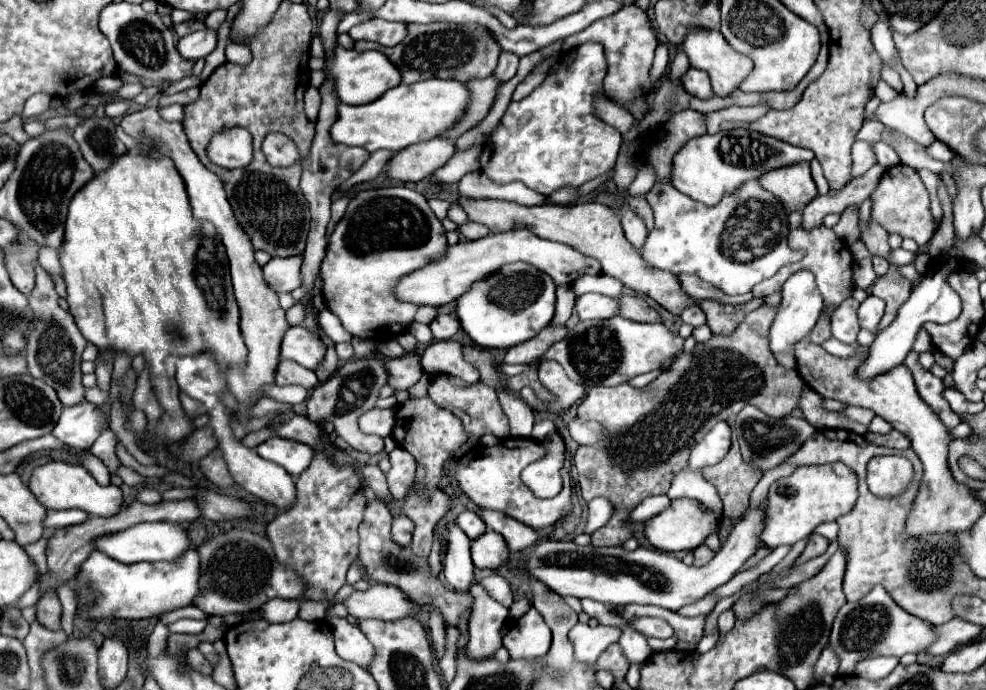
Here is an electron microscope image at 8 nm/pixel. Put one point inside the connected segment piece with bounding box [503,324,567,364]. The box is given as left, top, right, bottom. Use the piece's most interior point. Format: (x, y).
(524, 353)

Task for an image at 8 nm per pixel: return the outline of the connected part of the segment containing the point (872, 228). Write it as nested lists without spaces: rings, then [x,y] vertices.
[[[869,220],[869,224],[863,230],[861,240],[867,244],[867,248],[879,256],[887,256],[889,254],[889,244],[887,244],[887,232],[875,224],[873,220]]]

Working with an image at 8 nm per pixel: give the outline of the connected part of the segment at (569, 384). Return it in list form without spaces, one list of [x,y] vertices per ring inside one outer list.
[[[543,360],[543,364],[539,366],[539,380],[541,384],[547,388],[547,392],[551,392],[555,396],[553,402],[543,402],[535,396],[535,392],[531,390],[521,390],[521,398],[537,412],[561,412],[561,410],[567,410],[569,406],[573,406],[583,394],[585,394],[585,388],[577,382],[573,382],[565,372],[563,372],[563,366],[555,360]]]

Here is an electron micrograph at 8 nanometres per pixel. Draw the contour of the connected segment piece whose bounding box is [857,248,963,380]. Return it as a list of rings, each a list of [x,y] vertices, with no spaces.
[[[951,248],[945,258],[937,264],[935,270],[927,272],[921,280],[921,284],[917,288],[911,290],[911,296],[909,300],[899,308],[899,314],[897,318],[891,322],[891,326],[887,326],[883,332],[877,334],[875,342],[871,344],[869,348],[869,356],[863,360],[863,364],[857,368],[857,376],[861,380],[871,380],[879,374],[885,374],[889,370],[893,370],[895,366],[903,364],[905,356],[909,354],[909,350],[913,348],[913,342],[921,330],[921,326],[927,322],[927,320],[933,320],[933,322],[939,322],[939,324],[947,324],[951,320],[955,320],[961,312],[961,298],[959,294],[953,292],[953,288],[947,284],[947,276],[951,272],[951,268],[957,268],[957,260],[955,258],[963,258],[961,250],[957,248]]]

